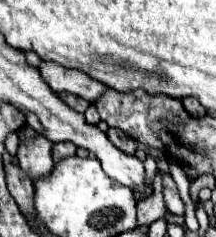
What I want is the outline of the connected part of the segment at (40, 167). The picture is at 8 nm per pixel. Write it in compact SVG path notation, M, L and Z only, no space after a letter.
M38 135L36 139L20 141L16 157L18 157L20 167L30 175L30 179L38 179L42 175L48 175L54 167L52 143L42 135Z

